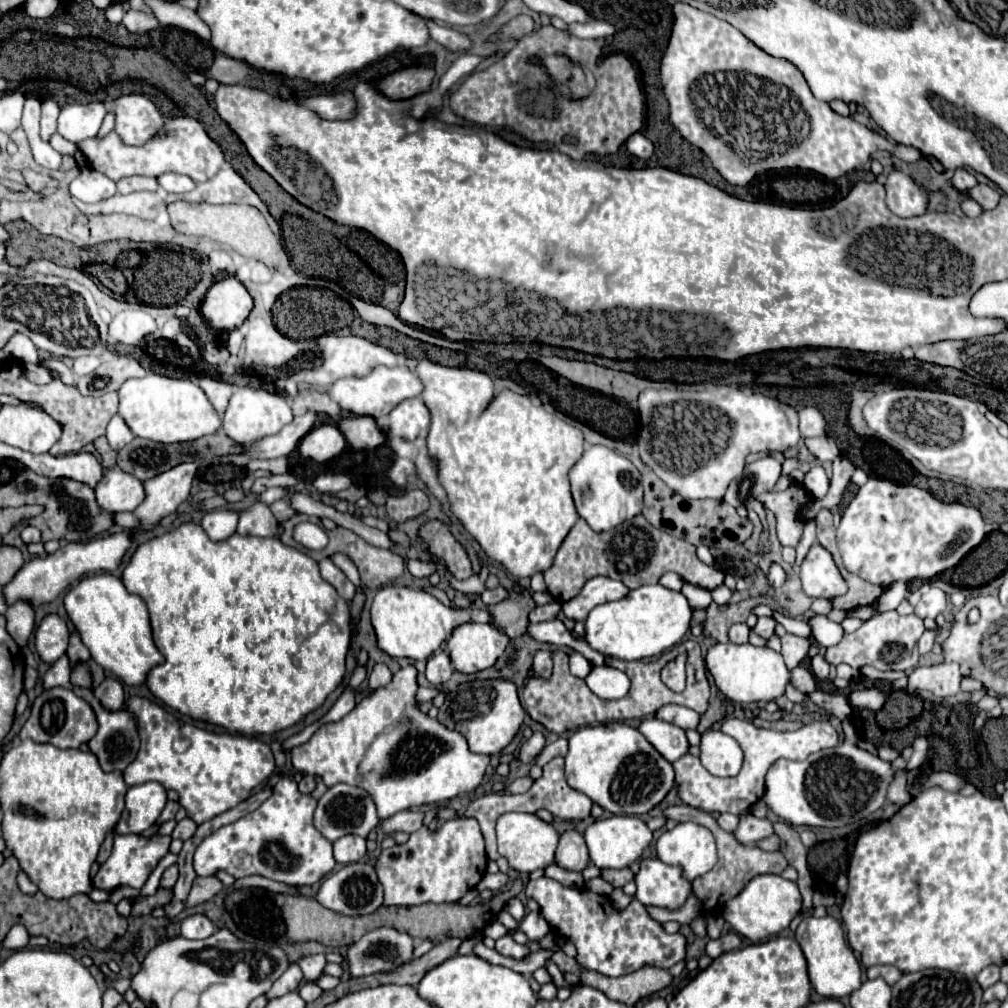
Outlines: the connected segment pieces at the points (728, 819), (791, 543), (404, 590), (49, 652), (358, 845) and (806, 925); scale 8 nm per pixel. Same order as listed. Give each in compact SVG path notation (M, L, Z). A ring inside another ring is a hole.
M721 813L721 815L717 817L717 821L719 821L721 829L725 829L725 831L735 831L737 825L739 825L739 815L733 815L733 813Z
M789 485L783 493L777 493L777 501L763 503L777 515L777 537L783 546L795 547L801 539L803 523L799 521L799 511L811 501L807 493L801 485Z
M387 585L381 587L371 605L371 623L377 633L379 647L399 659L407 657L413 661L425 661L433 651L441 647L443 641L451 637L451 631L461 623L489 623L491 615L483 609L455 609L439 603L431 593L423 589Z
M47 615L35 631L35 649L45 663L55 663L67 651L69 629L59 615Z
M357 835L341 837L339 841L333 843L333 853L335 853L337 863L341 863L341 865L355 863L355 861L359 861L361 857L365 857L365 853L367 853L365 839L363 839L363 837L357 837Z
M831 915L827 917L809 917L803 919L795 931L797 941L803 949L803 955L807 959L807 973L811 987L825 999L841 999L851 995L855 989L861 985L861 967L859 961L855 959L851 947L845 943L843 927L839 925L837 919Z

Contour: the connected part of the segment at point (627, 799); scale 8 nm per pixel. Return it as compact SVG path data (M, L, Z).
M607 723L597 727L581 727L569 737L569 753L565 755L565 777L569 787L585 793L593 803L611 811L613 815L643 815L657 807L673 789L673 765L657 753L657 749L635 729L625 723Z

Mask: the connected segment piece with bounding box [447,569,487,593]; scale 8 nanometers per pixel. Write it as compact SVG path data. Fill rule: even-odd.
M481 569L479 575L473 575L473 577L465 579L465 581L457 581L457 579L453 579L449 573L447 573L447 579L449 579L449 583L451 583L453 589L459 589L459 591L463 591L463 593L483 593L483 591L485 591L487 569Z

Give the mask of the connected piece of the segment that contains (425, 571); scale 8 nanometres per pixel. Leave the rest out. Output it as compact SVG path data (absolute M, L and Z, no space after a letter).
M407 559L405 567L407 567L407 571L413 577L429 577L431 573L437 571L437 563L435 561L415 561L415 559Z

